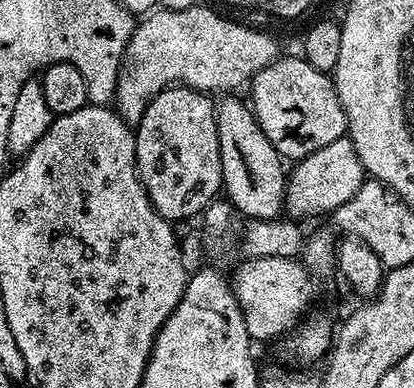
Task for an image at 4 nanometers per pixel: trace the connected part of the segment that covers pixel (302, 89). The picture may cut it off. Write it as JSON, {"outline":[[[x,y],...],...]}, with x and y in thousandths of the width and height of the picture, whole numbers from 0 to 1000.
{"outline":[[[669,147],[611,198],[601,227],[599,263],[618,309],[638,351],[657,361],[657,381],[667,381],[684,410],[739,407],[754,392],[802,371],[802,361],[838,353],[836,291],[821,268],[804,198],[754,175],[737,149]]]}

